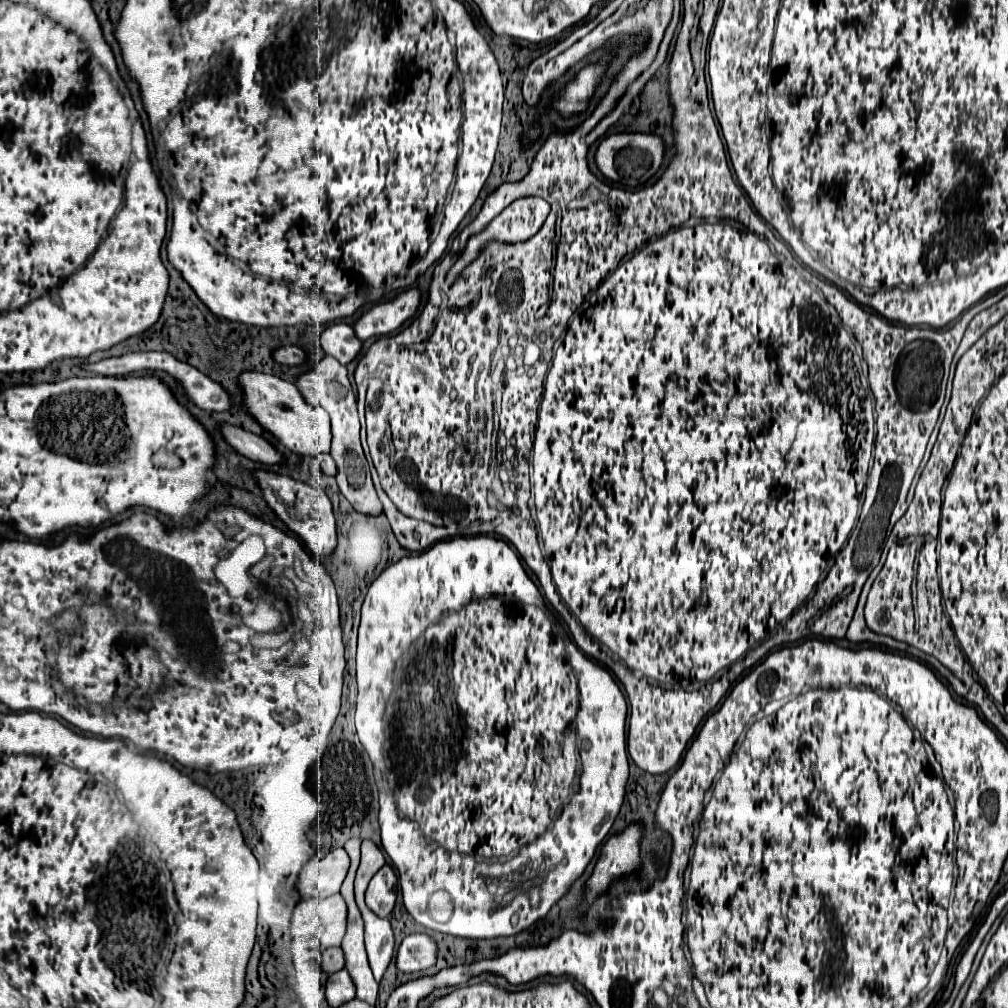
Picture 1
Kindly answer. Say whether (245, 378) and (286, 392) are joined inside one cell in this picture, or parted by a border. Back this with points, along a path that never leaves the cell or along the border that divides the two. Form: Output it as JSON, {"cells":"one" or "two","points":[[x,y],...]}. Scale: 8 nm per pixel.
{"cells":"one","points":[[268,392]]}

